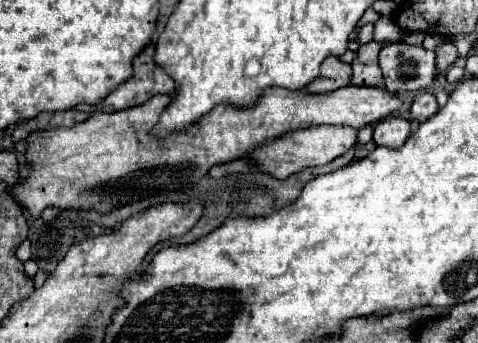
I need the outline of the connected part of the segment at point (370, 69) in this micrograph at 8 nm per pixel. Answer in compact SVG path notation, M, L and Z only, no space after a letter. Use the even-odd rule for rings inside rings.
M371 40L367 44L363 44L357 50L357 58L351 62L353 66L353 78L351 84L355 86L375 86L375 88L385 88L385 80L381 74L381 68L377 64L377 56L379 56L381 44Z

